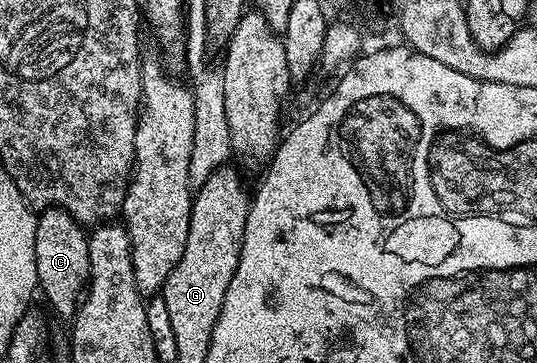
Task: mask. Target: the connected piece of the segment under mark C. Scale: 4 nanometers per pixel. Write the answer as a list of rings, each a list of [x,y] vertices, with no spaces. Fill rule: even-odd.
[[[47,207],[38,215],[36,221],[36,277],[40,295],[43,295],[60,314],[66,315],[66,317],[73,316],[74,312],[78,310],[78,304],[82,302],[82,296],[90,278],[89,244],[90,240],[83,224],[77,223],[64,209]]]

